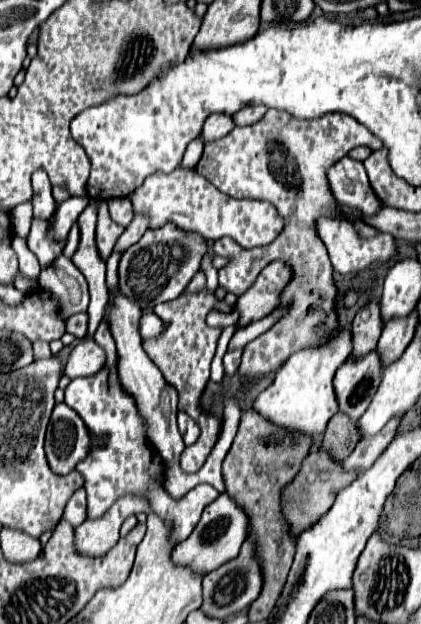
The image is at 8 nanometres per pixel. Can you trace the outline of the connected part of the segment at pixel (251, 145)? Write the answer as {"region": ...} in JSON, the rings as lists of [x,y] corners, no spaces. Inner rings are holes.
{"region":[[[270,108],[260,122],[236,128],[232,134],[204,146],[204,154],[196,164],[198,174],[233,198],[268,200],[286,220],[284,230],[268,246],[244,250],[238,242],[232,242],[232,238],[220,238],[212,244],[214,254],[228,258],[228,264],[218,270],[218,276],[220,286],[232,294],[246,292],[264,266],[272,260],[282,260],[292,270],[292,278],[284,286],[278,304],[278,308],[286,310],[284,316],[270,330],[244,346],[242,364],[238,370],[242,376],[242,392],[248,392],[250,386],[262,376],[278,370],[290,354],[304,348],[324,346],[340,334],[336,312],[338,288],[332,278],[334,270],[326,246],[316,234],[316,222],[324,216],[344,216],[340,204],[328,190],[326,172],[328,166],[334,166],[358,144],[372,144],[374,150],[382,148],[382,142],[348,114],[336,112],[324,114],[318,120],[298,120],[282,110]]]}

